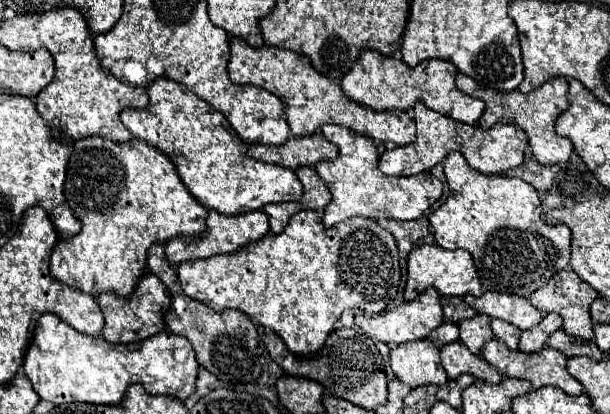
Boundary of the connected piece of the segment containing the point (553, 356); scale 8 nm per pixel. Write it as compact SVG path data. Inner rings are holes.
M491 340L491 342L487 342L485 346L483 346L483 350L481 350L481 354L483 354L483 358L497 370L497 372L501 372L505 378L525 378L525 380L529 380L531 384L533 384L533 388L537 390L537 388L543 388L543 386L557 386L557 388L561 388L563 392L567 392L567 394L583 394L583 386L567 372L567 368L565 368L565 362L567 362L567 358L565 358L565 354L561 354L561 352L557 352L557 350L551 350L551 348L543 348L541 352L535 352L535 354L523 354L523 352L519 352L519 350L509 350L509 348L505 348L505 344L501 344L499 340Z

